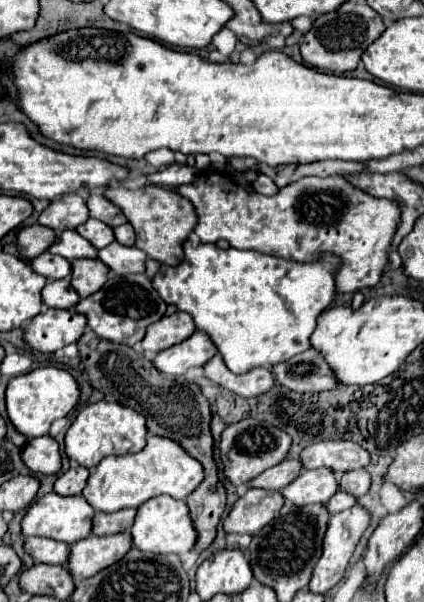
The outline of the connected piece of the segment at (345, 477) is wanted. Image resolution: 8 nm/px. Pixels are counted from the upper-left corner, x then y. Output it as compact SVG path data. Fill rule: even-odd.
M354 469L354 471L346 471L340 477L340 491L350 493L354 497L362 497L366 495L370 489L370 473L364 469Z

